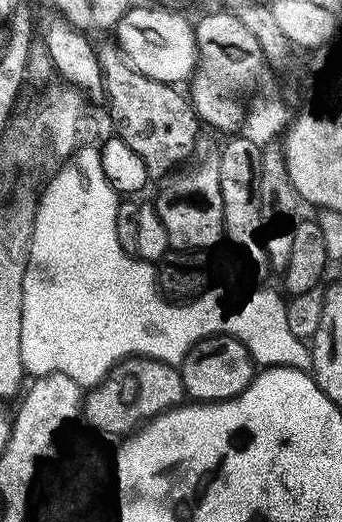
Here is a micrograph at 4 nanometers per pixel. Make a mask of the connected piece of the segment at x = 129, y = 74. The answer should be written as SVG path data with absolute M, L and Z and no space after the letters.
M113 42L106 43L103 47L99 46L97 52L98 64L102 67L102 77L106 84L105 98L110 99L110 115L118 126L117 138L123 139L140 156L140 161L144 161L147 176L151 180L162 179L169 171L177 172L187 162L185 159L193 153L194 146L198 143L200 120L195 115L194 106L191 105L189 98L183 92L181 95L177 86L161 83L134 70Z

